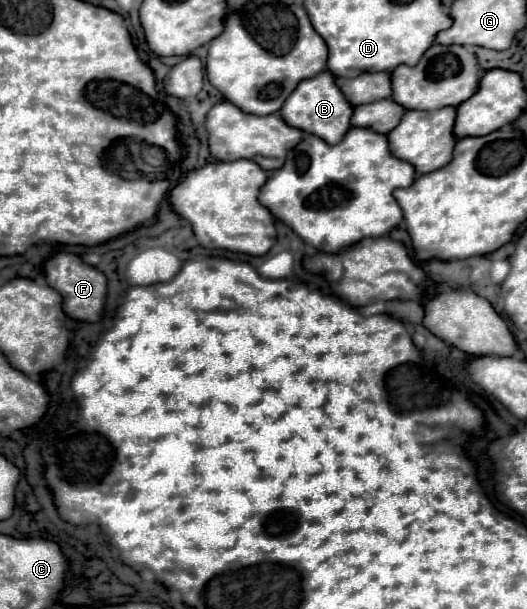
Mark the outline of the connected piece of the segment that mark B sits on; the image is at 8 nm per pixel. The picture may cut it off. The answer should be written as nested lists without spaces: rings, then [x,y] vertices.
[[[323,71],[313,79],[301,81],[295,87],[295,91],[287,97],[283,107],[279,109],[279,117],[283,117],[283,121],[287,121],[287,125],[291,125],[303,133],[323,137],[323,141],[327,141],[329,145],[335,145],[343,139],[347,129],[351,127],[351,113],[353,113],[353,107],[343,97],[343,93],[339,93],[339,87],[335,85],[335,79],[329,71]]]

